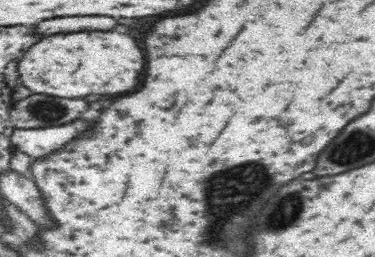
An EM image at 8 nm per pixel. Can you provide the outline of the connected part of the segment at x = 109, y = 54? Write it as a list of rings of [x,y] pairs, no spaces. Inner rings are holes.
[[[121,31],[59,33],[35,43],[19,63],[21,83],[33,93],[57,97],[115,95],[131,91],[143,75],[143,53],[137,41]]]

